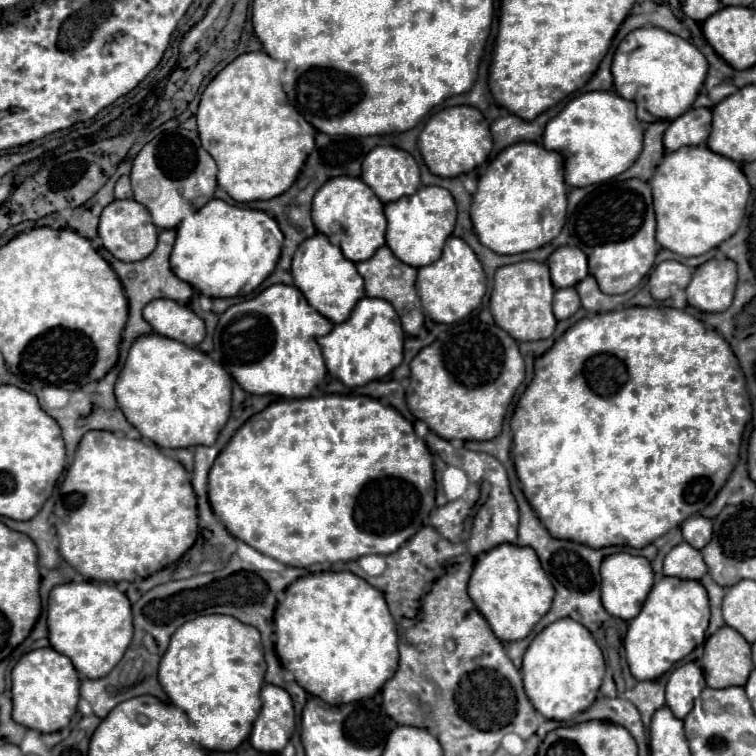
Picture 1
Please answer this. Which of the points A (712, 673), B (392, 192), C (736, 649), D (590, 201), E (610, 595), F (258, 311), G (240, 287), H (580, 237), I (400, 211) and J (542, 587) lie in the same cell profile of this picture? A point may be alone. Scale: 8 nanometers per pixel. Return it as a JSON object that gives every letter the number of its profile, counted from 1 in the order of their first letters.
{"A":1,"B":2,"C":1,"D":3,"E":4,"F":5,"G":6,"H":3,"I":7,"J":8}

